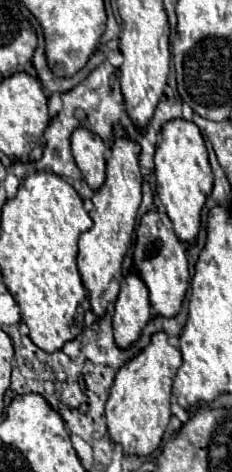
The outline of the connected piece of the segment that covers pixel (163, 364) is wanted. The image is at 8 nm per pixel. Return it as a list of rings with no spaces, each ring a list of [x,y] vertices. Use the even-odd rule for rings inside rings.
[[[156,333],[152,335],[150,345],[116,373],[110,399],[106,403],[106,425],[108,437],[112,443],[122,447],[124,455],[150,455],[160,445],[172,417],[172,381],[180,363],[182,355],[168,343],[168,335]]]

